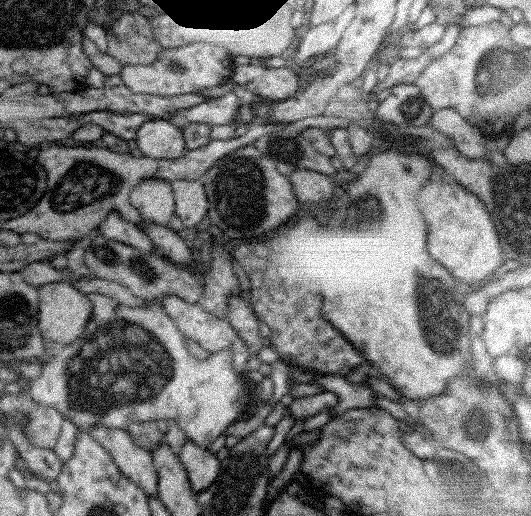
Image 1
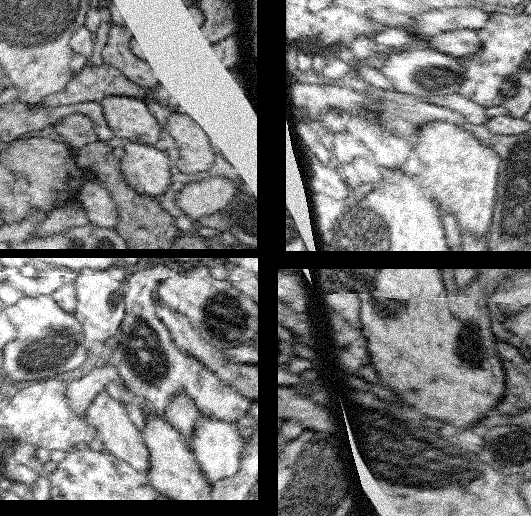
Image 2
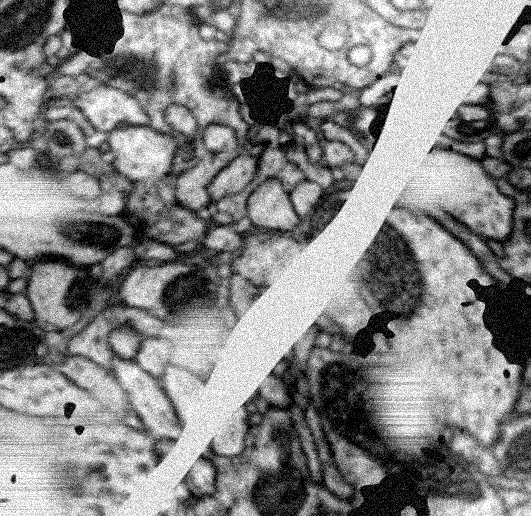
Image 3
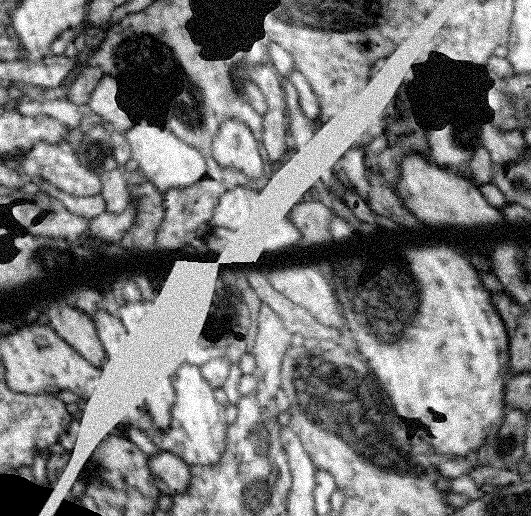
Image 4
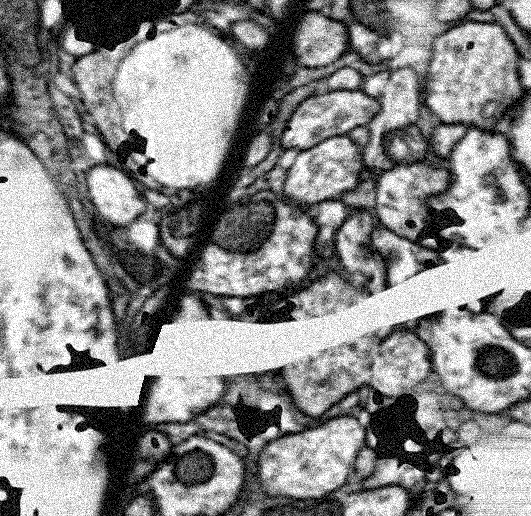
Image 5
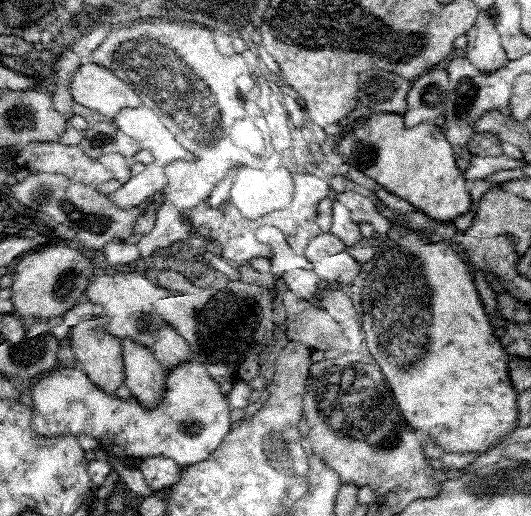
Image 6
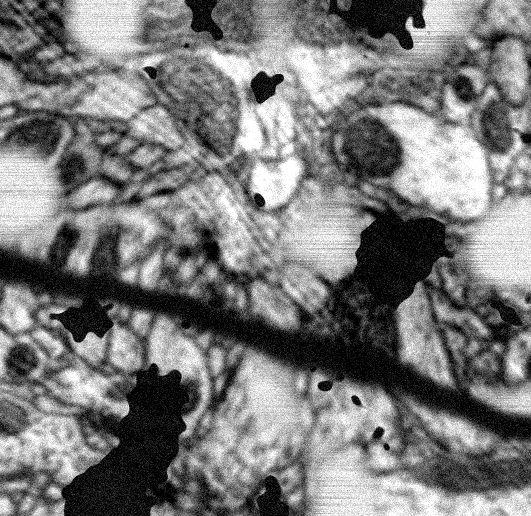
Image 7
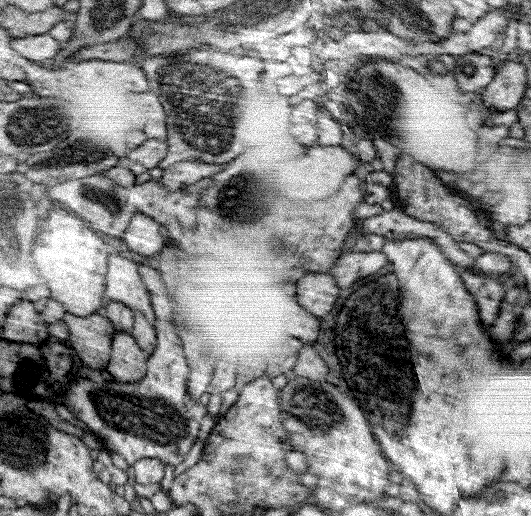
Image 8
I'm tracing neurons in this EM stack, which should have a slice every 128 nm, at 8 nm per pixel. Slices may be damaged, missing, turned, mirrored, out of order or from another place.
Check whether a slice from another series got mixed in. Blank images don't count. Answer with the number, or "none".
5

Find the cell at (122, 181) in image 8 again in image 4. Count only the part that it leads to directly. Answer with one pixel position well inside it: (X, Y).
(58, 163)

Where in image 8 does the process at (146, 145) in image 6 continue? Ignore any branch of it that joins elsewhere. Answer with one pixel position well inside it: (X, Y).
(144, 113)

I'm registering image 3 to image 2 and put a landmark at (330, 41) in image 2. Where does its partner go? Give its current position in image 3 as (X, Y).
(330, 73)

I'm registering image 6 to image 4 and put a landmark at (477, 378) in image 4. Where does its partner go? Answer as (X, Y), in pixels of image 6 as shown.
(477, 376)

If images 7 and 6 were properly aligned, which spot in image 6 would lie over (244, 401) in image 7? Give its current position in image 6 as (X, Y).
(254, 438)

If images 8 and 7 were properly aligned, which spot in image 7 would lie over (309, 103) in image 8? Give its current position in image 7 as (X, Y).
(284, 109)

